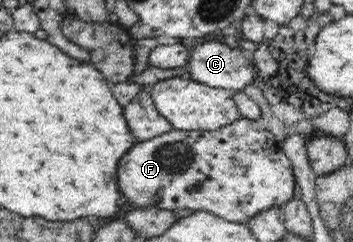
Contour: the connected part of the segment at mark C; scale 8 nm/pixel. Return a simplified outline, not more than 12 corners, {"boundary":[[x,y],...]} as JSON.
{"boundary":[[218,38],[184,66],[196,83],[234,92],[256,81],[250,54]]}

